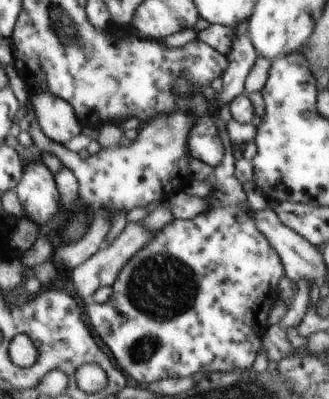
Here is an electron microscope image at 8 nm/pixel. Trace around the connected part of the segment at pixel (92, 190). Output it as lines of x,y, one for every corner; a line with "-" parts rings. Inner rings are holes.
29,102
25,115
30,120
27,131
32,144
41,151
54,154
63,167
67,167
74,173
78,184
78,199
73,210
69,210
63,224
49,234
51,242
57,242
59,245
77,242
85,234
91,216
99,208
104,208
111,220
113,214
121,209
127,213
132,208
143,208
153,202
163,204
169,195
186,192
193,179
187,160
191,157
188,152
188,135
194,124
194,116
187,111
175,109
169,114
157,113
138,126
135,139
127,146
101,147
96,154
89,155
85,160
82,160
77,153
66,150
59,143
49,140
39,130

